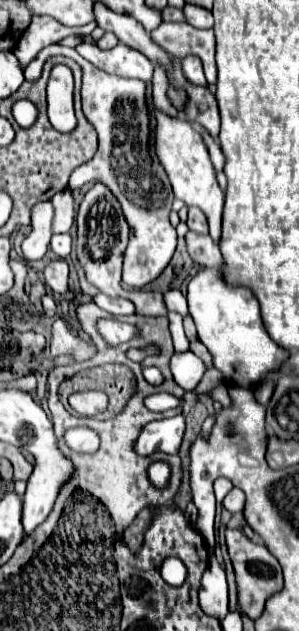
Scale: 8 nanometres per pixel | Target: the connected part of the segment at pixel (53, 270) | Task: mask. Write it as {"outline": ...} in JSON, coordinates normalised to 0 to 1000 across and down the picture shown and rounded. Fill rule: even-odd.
{"outline":[[[177,412],[144,428],[151,450],[184,466],[217,466],[224,463],[224,434],[231,434],[231,425],[224,425],[224,415],[217,412]]]}

